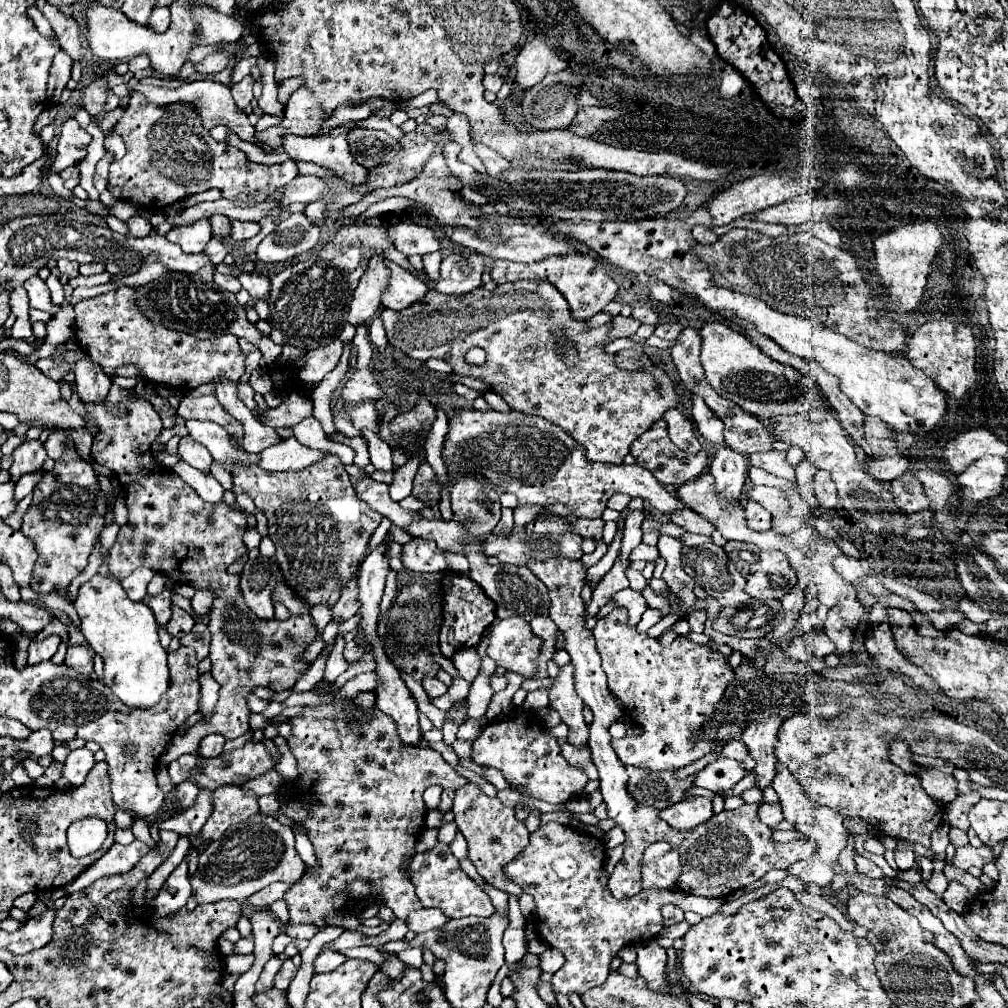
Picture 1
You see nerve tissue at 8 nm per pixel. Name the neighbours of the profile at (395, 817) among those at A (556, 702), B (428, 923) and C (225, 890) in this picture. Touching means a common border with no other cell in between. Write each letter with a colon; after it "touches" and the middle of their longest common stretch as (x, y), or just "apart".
A: apart
B: touches (413, 911)
C: touches (300, 878)

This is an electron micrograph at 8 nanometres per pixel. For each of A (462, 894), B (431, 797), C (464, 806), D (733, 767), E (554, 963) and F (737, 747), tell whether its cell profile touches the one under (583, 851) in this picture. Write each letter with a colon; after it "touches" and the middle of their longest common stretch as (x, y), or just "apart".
A: apart
B: apart
C: touches (511, 861)
D: apart
E: touches (562, 955)
F: apart

